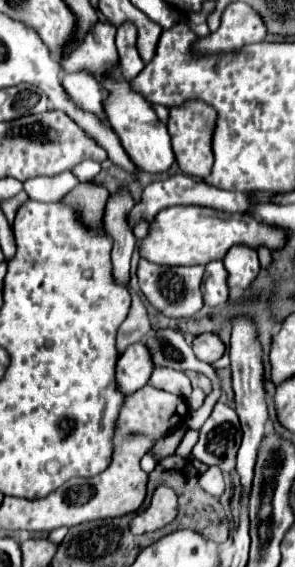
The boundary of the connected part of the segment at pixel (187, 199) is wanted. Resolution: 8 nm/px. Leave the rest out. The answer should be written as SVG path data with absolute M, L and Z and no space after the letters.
M177 174L171 176L167 180L159 180L159 182L151 182L143 194L141 200L135 204L135 208L129 212L127 220L131 220L131 226L135 226L141 220L147 220L149 224L153 224L155 216L163 210L163 208L171 208L177 204L197 204L197 206L209 206L215 210L223 210L223 212L247 212L251 210L251 202L247 200L247 194L243 192L227 192L215 186L207 186L205 182L195 182L193 178L185 176L185 174Z

